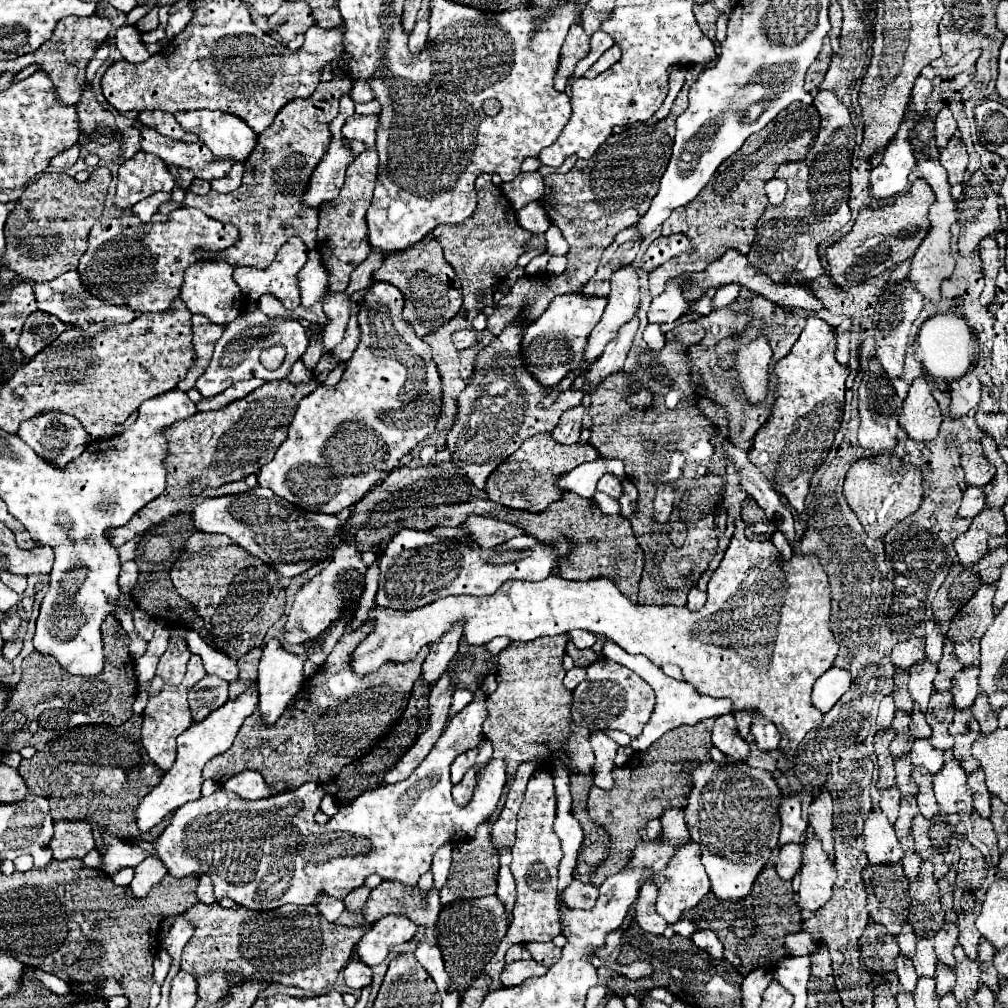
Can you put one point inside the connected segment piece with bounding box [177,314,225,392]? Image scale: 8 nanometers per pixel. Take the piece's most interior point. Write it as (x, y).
(205, 334)

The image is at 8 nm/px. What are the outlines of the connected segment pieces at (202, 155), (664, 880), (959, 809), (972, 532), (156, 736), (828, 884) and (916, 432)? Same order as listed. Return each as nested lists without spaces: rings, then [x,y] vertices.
[[[141,126],[141,148],[159,156],[167,166],[173,164],[177,168],[187,168],[195,174],[195,178],[208,181],[225,176],[234,164],[233,160],[215,158],[203,142],[189,144],[171,140],[147,126]]]
[[[689,842],[683,848],[679,848],[675,852],[675,856],[671,858],[669,866],[663,870],[663,874],[659,874],[659,878],[655,878],[655,880],[659,886],[659,896],[657,896],[655,904],[657,913],[669,924],[679,922],[683,918],[683,912],[695,908],[709,892],[709,878],[705,874],[703,864],[701,864],[699,846],[695,846],[695,842]]]
[[[957,760],[945,762],[943,770],[933,776],[933,790],[943,814],[957,814],[959,818],[967,818],[973,812],[967,774]]]
[[[983,510],[977,514],[969,526],[969,530],[955,540],[955,552],[963,566],[973,566],[989,552],[987,540],[989,536],[1003,536],[1007,530],[1007,522],[1001,510]]]
[[[191,656],[189,662],[187,662],[187,674],[183,678],[181,684],[177,686],[163,686],[159,696],[151,698],[143,710],[143,728],[141,728],[141,740],[143,740],[143,746],[147,750],[147,754],[151,756],[151,760],[161,768],[161,770],[169,770],[175,762],[175,738],[179,734],[183,734],[191,724],[193,724],[193,718],[191,718],[191,712],[189,712],[189,706],[187,706],[187,692],[189,688],[199,682],[203,676],[205,676],[205,668],[203,668],[203,662],[199,656]]]
[[[811,836],[803,848],[801,886],[797,892],[797,906],[803,914],[817,912],[829,898],[835,884],[833,860],[823,852],[819,838]]]
[[[915,378],[903,402],[903,414],[899,418],[901,430],[915,442],[927,442],[937,438],[939,424],[941,412],[925,378]]]

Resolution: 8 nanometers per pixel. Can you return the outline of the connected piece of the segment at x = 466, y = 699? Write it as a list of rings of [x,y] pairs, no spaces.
[[[455,690],[455,694],[453,694],[453,702],[451,702],[451,712],[449,712],[449,716],[455,716],[459,710],[463,710],[469,702],[471,702],[471,698],[473,698],[473,694],[469,692],[469,690]]]

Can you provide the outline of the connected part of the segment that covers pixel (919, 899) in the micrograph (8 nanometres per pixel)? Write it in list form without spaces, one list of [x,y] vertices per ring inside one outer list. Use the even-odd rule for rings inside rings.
[[[901,862],[887,868],[887,866],[865,866],[863,870],[863,880],[865,880],[865,888],[867,888],[867,910],[869,910],[869,916],[873,922],[879,922],[887,928],[889,934],[897,936],[899,930],[901,930],[901,924],[907,922],[907,914],[909,912],[915,912],[917,908],[929,908],[929,910],[941,910],[939,908],[939,894],[937,894],[937,888],[931,884],[929,890],[923,886],[923,882],[917,882],[921,878],[921,874],[929,874],[933,876],[933,866],[929,866],[931,870],[925,872],[925,864],[921,864],[919,868],[919,874],[915,880],[909,880],[905,874],[903,874],[903,866]]]

